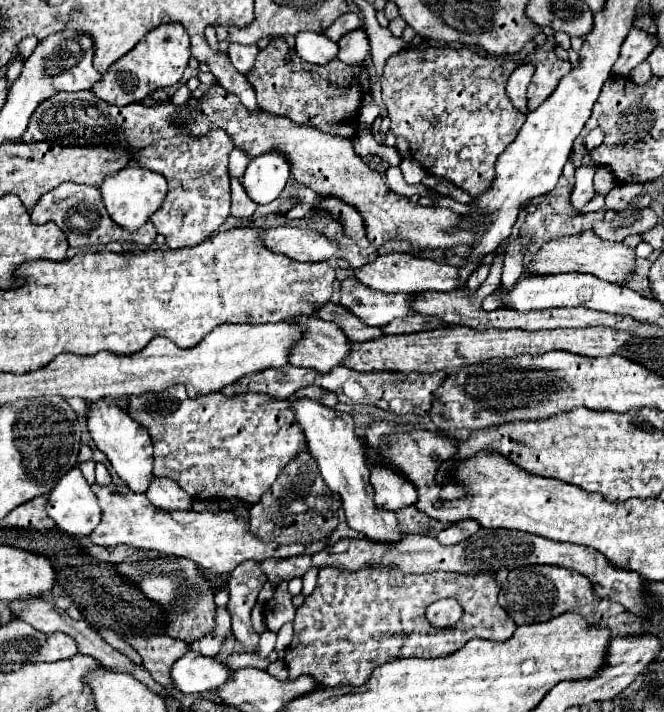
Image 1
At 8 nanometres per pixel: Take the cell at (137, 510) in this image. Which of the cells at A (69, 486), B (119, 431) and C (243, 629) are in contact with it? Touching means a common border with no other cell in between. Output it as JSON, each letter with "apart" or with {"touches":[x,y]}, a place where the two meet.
{"A":{"touches":[100,508]},"B":{"touches":[133,490]},"C":{"touches":[243,562]}}

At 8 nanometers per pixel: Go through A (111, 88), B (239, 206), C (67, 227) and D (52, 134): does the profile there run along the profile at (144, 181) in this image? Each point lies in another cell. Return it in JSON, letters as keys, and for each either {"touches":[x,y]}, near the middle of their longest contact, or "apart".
{"A":"apart","B":"apart","C":{"touches":[112,218]},"D":{"touches":[158,174]}}

